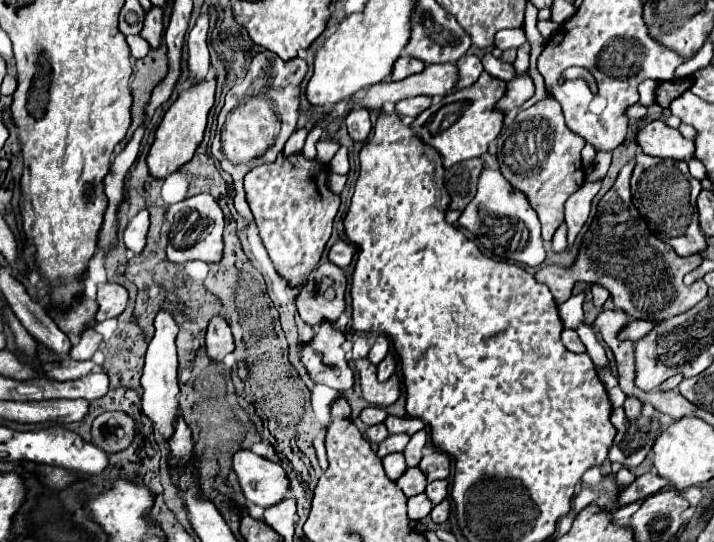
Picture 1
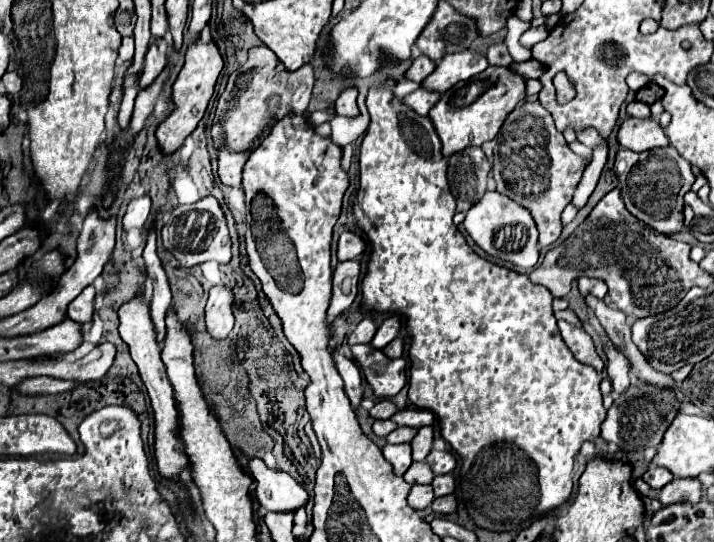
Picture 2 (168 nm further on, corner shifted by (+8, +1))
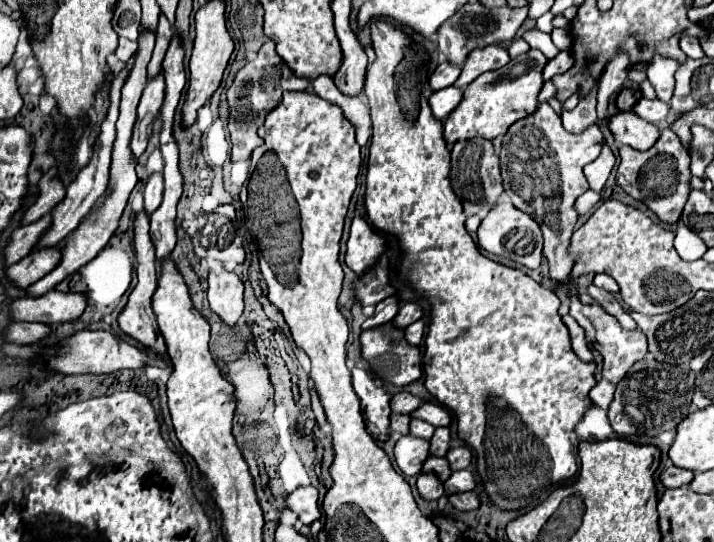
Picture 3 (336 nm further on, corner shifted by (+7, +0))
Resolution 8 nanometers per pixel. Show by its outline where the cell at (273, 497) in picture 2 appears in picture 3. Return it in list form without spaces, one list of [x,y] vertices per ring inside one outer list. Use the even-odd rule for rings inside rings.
[[[308,485],[308,487],[298,487],[292,493],[288,493],[284,497],[284,503],[290,511],[294,511],[298,515],[298,519],[304,525],[310,525],[312,521],[316,521],[320,517],[320,507],[318,507],[318,491],[316,487]]]

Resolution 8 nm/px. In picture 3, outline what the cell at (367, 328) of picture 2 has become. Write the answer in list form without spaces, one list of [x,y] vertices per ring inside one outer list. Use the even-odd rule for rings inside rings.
[[[388,297],[388,299],[380,301],[380,303],[376,305],[374,315],[362,323],[362,329],[370,329],[370,327],[384,325],[384,323],[392,321],[394,315],[398,313],[398,307],[400,307],[400,305],[398,305],[398,299],[396,299],[396,297]]]

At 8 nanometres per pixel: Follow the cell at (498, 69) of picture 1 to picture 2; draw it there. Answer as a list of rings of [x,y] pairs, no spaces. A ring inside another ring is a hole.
[[[529,60],[529,62],[521,62],[521,64],[513,64],[513,68],[517,72],[523,72],[523,76],[527,78],[539,78],[543,74],[543,64],[537,60]]]

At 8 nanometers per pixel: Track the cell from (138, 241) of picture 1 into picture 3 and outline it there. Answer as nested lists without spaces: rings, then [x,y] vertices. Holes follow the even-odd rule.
[[[152,175],[146,185],[144,185],[144,211],[154,213],[162,201],[162,191],[164,191],[164,181],[162,175]]]

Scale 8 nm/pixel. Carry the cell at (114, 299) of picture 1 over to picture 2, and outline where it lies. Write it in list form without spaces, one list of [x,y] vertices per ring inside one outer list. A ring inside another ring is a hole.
[[[87,286],[67,308],[67,318],[71,318],[77,324],[91,322],[93,318],[93,298],[95,298],[95,288]]]

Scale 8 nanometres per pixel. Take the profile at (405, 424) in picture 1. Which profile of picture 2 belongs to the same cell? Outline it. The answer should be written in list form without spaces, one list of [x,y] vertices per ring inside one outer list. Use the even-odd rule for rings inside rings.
[[[407,408],[399,410],[397,414],[391,416],[399,426],[411,426],[411,428],[421,428],[421,426],[431,426],[435,422],[435,414],[429,410],[419,410],[419,408]]]

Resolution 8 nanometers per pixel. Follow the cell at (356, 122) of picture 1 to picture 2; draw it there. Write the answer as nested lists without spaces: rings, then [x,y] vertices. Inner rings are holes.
[[[345,88],[339,98],[335,100],[335,108],[339,116],[357,116],[357,88]]]

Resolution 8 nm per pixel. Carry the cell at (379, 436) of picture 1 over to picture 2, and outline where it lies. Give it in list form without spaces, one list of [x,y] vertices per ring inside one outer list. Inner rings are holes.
[[[375,420],[375,424],[373,424],[373,432],[377,434],[377,436],[387,436],[389,432],[393,432],[397,428],[397,424],[393,422],[393,420]]]

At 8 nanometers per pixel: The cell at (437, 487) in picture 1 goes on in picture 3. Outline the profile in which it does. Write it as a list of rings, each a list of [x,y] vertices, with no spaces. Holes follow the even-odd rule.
[[[468,469],[454,471],[450,475],[450,479],[444,481],[444,493],[446,495],[452,495],[452,493],[460,493],[460,491],[472,491],[474,485],[476,485],[474,475]]]

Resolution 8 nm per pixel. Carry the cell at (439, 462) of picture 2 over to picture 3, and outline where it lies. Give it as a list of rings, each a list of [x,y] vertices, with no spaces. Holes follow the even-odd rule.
[[[456,447],[456,449],[450,449],[446,453],[446,459],[448,459],[452,471],[460,471],[460,469],[466,469],[470,465],[472,453],[468,447]]]

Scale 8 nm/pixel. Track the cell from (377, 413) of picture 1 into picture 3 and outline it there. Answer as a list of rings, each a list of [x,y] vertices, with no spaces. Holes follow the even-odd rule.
[[[400,391],[392,397],[390,401],[390,409],[392,413],[412,413],[416,409],[416,405],[420,405],[420,399],[406,393],[406,391]]]

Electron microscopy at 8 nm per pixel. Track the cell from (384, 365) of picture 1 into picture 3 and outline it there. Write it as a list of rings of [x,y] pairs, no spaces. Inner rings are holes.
[[[416,321],[410,327],[406,327],[406,341],[410,345],[420,345],[422,335],[424,335],[424,321]]]

